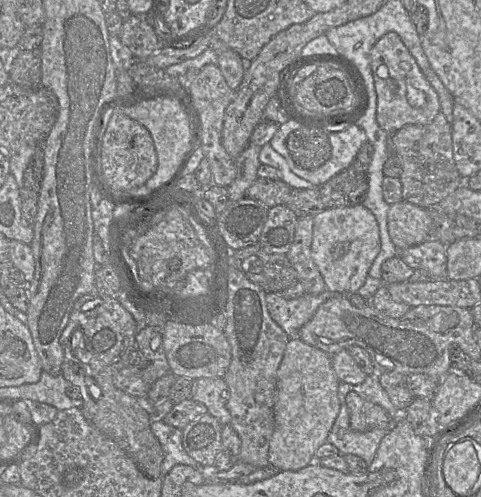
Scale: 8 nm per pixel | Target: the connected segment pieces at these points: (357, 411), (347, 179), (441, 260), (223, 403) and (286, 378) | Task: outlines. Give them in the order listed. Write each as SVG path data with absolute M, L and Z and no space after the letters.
M354 391L347 393L346 404L349 410L350 428L357 432L369 432L375 429L389 429L393 419L381 406L363 399Z
M346 168L316 188L325 208L363 204L369 189L368 171Z
M433 240L424 242L398 251L398 255L413 270L426 270L433 280L446 279L446 245L440 241Z
M202 377L194 380L190 398L203 403L209 414L221 425L226 425L231 421L227 407L229 397L229 387L223 378Z
M290 337L277 370L274 431L268 450L269 466L296 471L315 459L316 450L326 442L339 414L338 383L329 354L299 337Z

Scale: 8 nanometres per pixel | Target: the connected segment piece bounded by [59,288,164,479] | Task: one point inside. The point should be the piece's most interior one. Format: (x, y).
(100, 335)

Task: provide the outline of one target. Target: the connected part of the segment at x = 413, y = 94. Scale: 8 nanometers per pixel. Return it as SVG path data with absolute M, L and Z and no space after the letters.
M388 32L370 50L370 66L377 94L376 120L387 133L405 125L426 125L440 112L439 98L399 35Z

